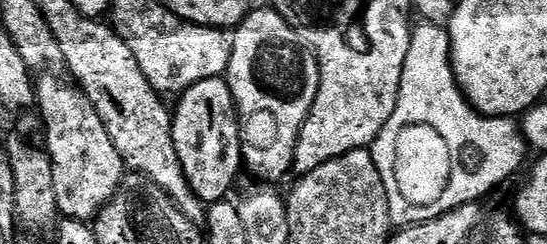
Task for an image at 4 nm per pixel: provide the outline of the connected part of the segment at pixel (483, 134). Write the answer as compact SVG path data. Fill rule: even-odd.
M426 21L420 25L411 32L409 56L405 56L405 68L401 72L397 108L393 108L393 116L389 116L385 128L381 128L369 147L373 160L379 158L377 168L381 176L387 174L387 178L391 178L387 198L395 198L395 206L399 206L399 221L395 223L399 228L414 226L411 218L428 222L453 208L483 200L494 186L501 185L522 168L529 153L520 123L514 117L488 118L475 110L463 95L451 67L450 33L444 27ZM383 150L395 150L395 154L387 154L387 158L383 158Z

